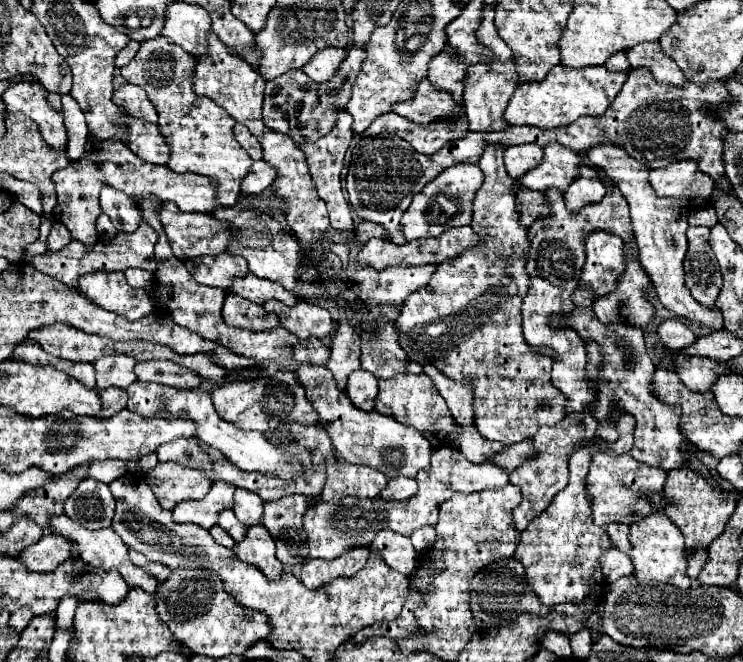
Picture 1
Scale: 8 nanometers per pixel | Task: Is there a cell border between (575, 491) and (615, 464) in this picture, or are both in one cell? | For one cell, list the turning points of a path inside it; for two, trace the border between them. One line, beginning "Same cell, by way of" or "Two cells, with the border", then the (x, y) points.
Two cells, with the border (598, 449), (590, 455), (591, 461), (585, 486), (587, 487), (589, 502), (591, 503), (593, 522), (597, 526), (605, 528)

